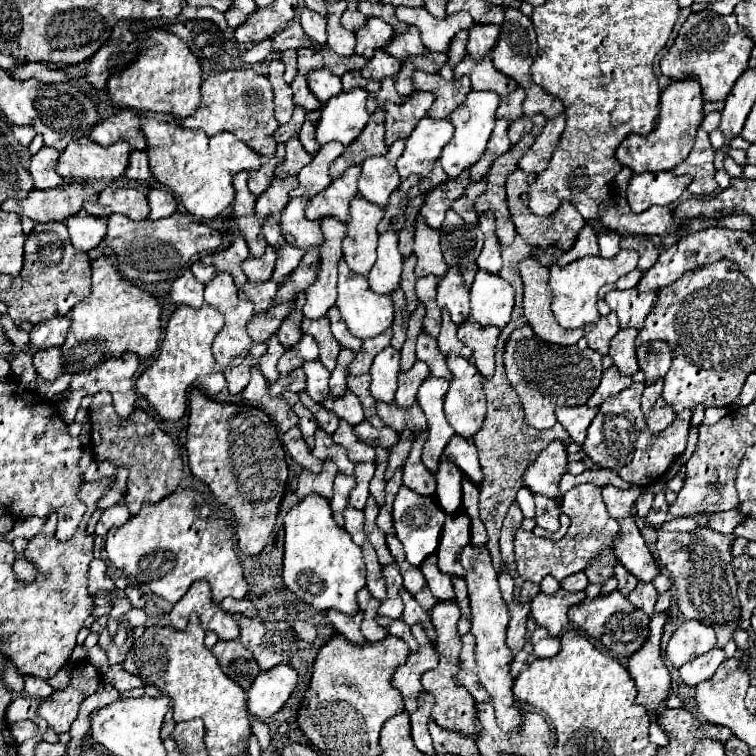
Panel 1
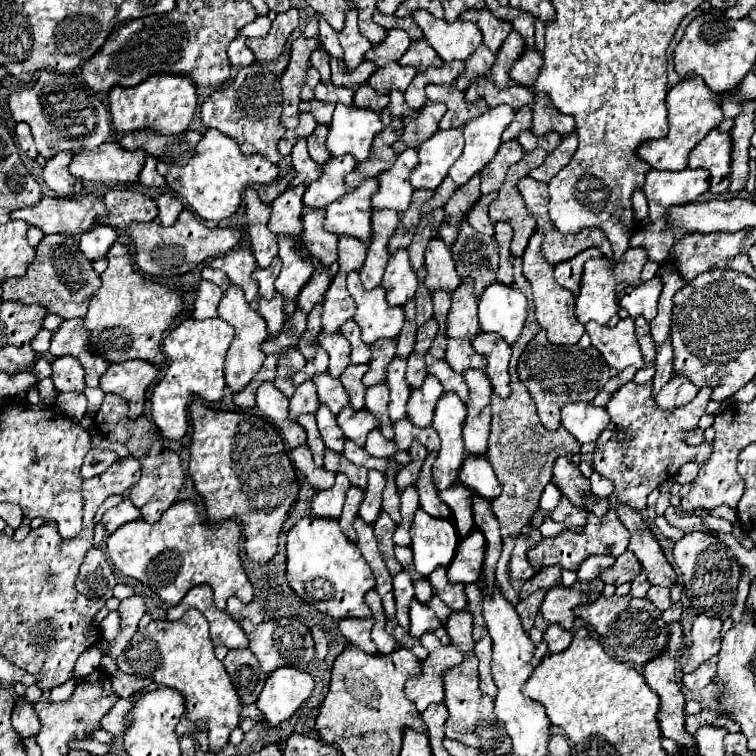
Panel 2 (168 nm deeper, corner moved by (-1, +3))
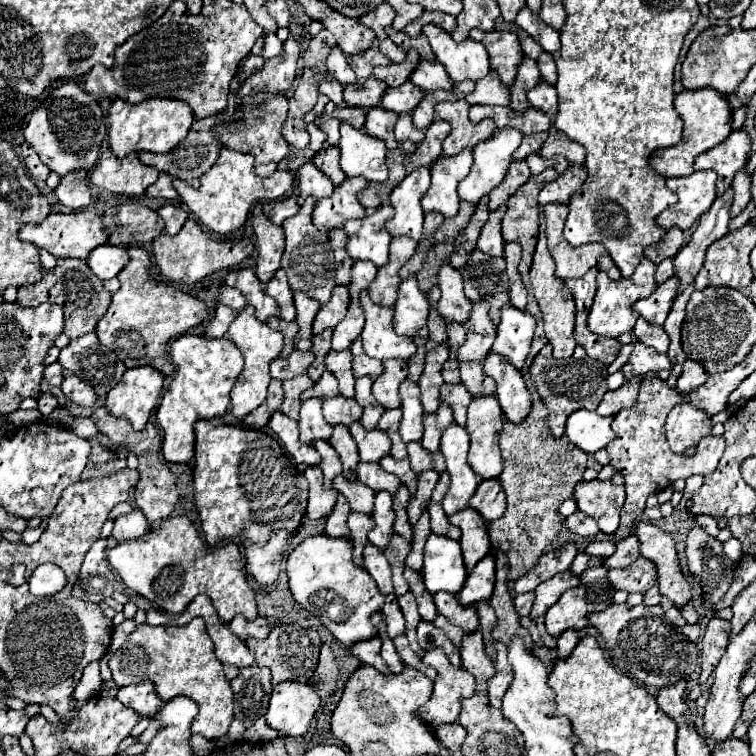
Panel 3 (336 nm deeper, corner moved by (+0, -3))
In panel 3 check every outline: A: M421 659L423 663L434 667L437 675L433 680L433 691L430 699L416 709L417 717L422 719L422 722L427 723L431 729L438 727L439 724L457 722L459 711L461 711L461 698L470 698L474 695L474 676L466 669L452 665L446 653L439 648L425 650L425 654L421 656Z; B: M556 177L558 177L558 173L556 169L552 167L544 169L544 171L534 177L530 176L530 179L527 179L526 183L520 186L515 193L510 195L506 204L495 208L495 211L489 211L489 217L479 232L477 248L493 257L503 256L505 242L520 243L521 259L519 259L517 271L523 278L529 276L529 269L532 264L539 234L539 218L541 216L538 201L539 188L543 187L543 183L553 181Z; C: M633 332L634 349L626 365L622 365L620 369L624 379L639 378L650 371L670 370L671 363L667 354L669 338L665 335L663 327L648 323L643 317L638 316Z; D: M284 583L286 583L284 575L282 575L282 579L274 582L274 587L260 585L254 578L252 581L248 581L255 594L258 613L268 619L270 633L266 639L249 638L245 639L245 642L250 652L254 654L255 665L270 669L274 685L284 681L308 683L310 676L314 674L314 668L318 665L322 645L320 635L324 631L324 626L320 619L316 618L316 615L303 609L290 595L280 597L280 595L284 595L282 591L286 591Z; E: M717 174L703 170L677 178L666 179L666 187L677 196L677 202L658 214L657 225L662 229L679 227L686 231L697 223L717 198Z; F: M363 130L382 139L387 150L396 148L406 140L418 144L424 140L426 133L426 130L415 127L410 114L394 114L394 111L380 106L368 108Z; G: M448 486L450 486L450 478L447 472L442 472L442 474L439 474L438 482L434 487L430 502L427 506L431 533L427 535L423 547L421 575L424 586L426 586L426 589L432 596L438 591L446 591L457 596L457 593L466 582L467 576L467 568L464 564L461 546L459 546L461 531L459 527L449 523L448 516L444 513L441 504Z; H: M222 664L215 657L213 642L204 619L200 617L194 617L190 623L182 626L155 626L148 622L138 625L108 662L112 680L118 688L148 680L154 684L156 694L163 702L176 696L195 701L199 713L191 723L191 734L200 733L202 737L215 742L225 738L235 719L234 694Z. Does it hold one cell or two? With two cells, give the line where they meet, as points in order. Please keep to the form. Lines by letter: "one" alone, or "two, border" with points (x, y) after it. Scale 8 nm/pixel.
A: one
B: two, border (505, 204), (505, 210), (500, 221), (500, 232), (505, 241)
C: two, border (635, 340), (640, 340), (657, 352), (666, 354)
D: one
E: one
F: two, border (399, 114), (394, 123), (394, 138), (398, 144)
G: two, border (431, 532), (444, 534), (458, 540)
H: one

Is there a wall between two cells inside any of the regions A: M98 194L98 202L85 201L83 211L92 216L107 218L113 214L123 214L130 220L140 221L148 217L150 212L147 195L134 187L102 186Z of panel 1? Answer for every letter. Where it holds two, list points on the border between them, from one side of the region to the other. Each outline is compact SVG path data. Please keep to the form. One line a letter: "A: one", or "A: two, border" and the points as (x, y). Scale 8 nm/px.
A: one

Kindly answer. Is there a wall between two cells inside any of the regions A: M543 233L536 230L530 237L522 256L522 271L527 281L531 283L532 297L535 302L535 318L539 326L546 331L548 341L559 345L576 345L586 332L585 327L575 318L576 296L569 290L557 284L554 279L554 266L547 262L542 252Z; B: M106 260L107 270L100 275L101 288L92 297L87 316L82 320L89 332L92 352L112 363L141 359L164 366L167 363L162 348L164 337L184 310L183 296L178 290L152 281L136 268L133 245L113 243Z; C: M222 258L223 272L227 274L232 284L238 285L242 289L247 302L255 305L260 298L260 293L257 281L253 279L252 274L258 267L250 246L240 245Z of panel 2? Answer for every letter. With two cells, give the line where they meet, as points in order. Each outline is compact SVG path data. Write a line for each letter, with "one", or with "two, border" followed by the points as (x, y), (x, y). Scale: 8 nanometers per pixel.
A: one
B: one
C: one

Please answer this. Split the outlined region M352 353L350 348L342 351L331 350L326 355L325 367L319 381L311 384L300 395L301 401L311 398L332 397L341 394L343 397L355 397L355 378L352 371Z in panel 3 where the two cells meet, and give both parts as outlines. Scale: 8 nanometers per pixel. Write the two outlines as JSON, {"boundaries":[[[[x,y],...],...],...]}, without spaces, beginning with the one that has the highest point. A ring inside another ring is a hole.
{"boundaries":[[[[350,348],[342,351],[331,350],[326,355],[325,367],[337,379],[340,394],[343,397],[355,397],[355,378],[352,371],[352,353]]],[[[326,369],[322,372],[319,381],[311,384],[311,387],[301,393],[300,400],[307,401],[307,399],[311,398],[332,397],[339,394],[337,379],[334,378],[331,371]]]]}

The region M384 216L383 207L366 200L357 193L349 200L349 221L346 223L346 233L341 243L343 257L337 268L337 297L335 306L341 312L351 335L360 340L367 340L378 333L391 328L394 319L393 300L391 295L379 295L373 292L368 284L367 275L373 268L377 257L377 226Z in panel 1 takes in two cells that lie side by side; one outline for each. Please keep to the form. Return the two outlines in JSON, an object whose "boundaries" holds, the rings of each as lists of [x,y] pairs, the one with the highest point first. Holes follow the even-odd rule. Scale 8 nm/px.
{"boundaries":[[[[357,193],[349,200],[349,221],[341,243],[343,257],[354,275],[367,277],[377,257],[377,226],[384,216],[383,207]]],[[[341,259],[337,268],[337,297],[335,306],[341,312],[342,319],[346,322],[351,335],[360,340],[367,340],[378,333],[391,328],[394,319],[393,300],[391,295],[379,295],[373,292],[368,284],[367,277],[354,275],[348,267],[346,260]]]]}

